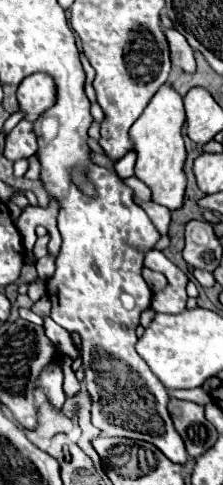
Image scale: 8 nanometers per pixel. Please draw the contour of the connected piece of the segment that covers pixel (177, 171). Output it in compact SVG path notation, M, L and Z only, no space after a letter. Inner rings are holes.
M165 84L149 102L149 106L143 110L143 114L137 118L137 122L131 126L131 140L135 144L137 152L137 164L135 164L135 176L143 180L151 188L151 200L167 206L171 210L183 208L183 196L187 188L187 176L183 172L185 166L185 142L181 136L181 128L185 122L185 108L183 98Z

